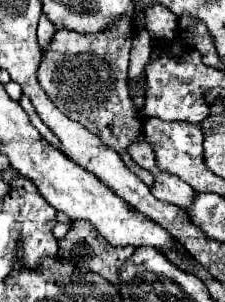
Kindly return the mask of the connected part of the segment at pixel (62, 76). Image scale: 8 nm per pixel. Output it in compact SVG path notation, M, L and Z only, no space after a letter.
M119 18L113 28L97 34L79 34L69 30L55 32L53 42L41 58L39 66L39 84L53 100L53 104L71 120L85 126L89 132L101 138L107 148L113 148L125 166L139 176L147 186L153 184L153 174L143 170L127 154L127 146L141 138L143 120L135 118L137 110L129 98L127 86L127 66L129 50L133 42L133 26L127 18Z

